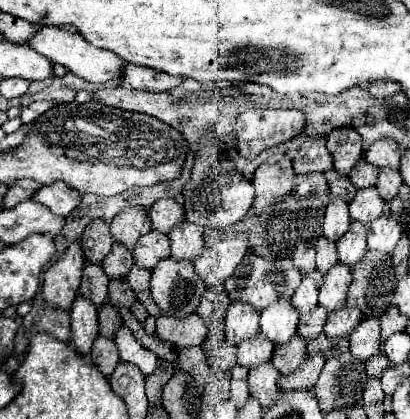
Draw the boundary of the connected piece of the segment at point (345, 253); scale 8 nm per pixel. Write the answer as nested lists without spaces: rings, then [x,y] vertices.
[[[350,223],[350,229],[336,241],[338,259],[354,267],[366,251],[366,227],[362,223]]]

